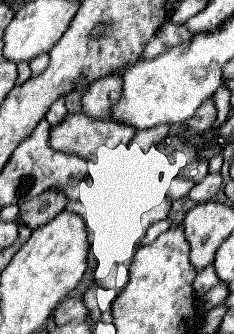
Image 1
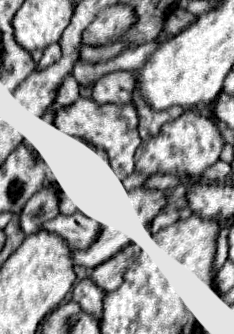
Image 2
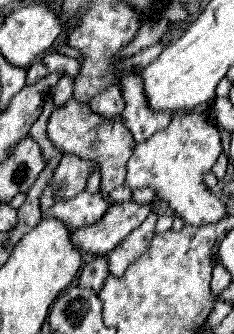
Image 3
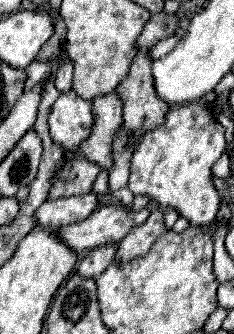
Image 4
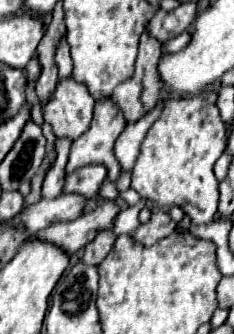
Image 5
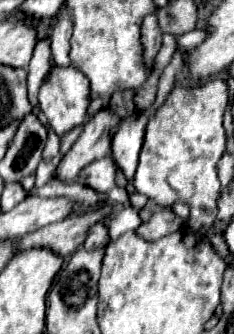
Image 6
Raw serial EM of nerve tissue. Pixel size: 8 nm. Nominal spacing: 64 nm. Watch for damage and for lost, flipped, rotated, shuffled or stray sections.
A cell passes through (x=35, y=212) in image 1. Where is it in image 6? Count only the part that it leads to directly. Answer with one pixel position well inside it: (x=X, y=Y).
(x=99, y=176)

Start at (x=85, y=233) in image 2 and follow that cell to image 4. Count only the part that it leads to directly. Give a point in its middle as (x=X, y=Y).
(x=56, y=214)

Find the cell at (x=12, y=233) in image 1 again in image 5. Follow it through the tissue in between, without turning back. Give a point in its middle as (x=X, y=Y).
(x=11, y=203)

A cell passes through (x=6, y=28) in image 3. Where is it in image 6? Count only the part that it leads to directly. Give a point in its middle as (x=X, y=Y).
(x=10, y=43)

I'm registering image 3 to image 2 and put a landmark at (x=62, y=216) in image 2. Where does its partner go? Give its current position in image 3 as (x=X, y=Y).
(x=78, y=197)

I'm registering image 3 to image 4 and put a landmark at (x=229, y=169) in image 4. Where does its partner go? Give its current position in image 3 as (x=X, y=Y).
(x=229, y=169)

